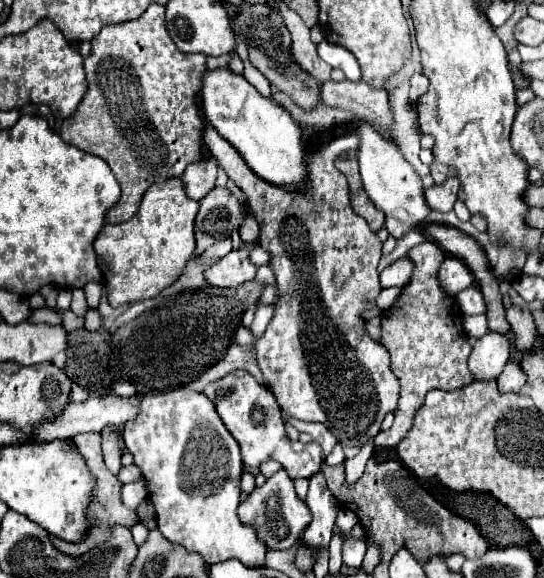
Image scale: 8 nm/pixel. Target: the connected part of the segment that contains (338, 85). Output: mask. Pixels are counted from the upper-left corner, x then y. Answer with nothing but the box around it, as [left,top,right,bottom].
[322,80,396,140]

